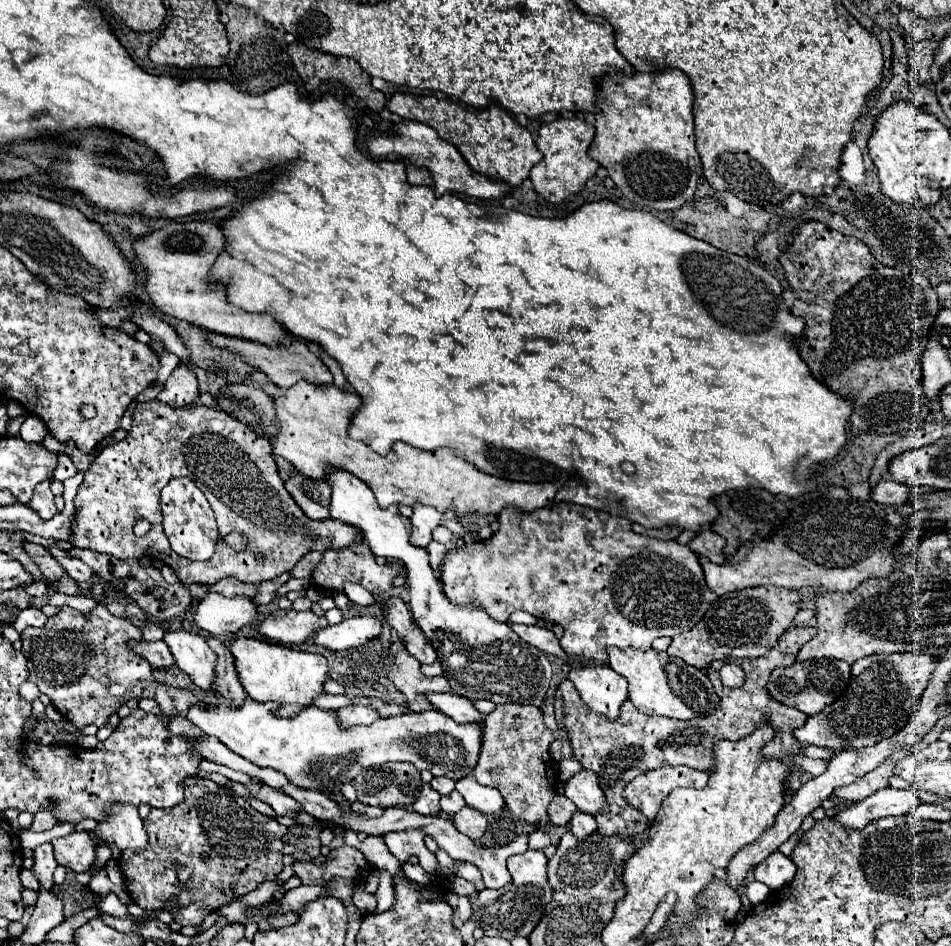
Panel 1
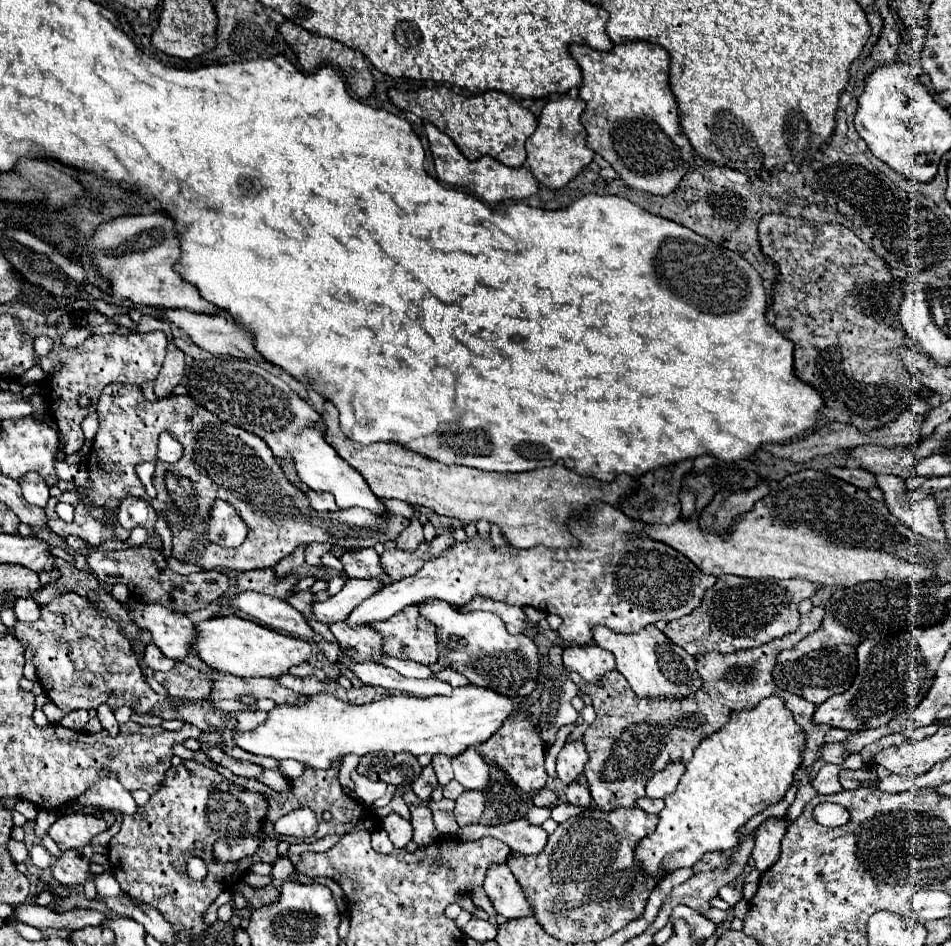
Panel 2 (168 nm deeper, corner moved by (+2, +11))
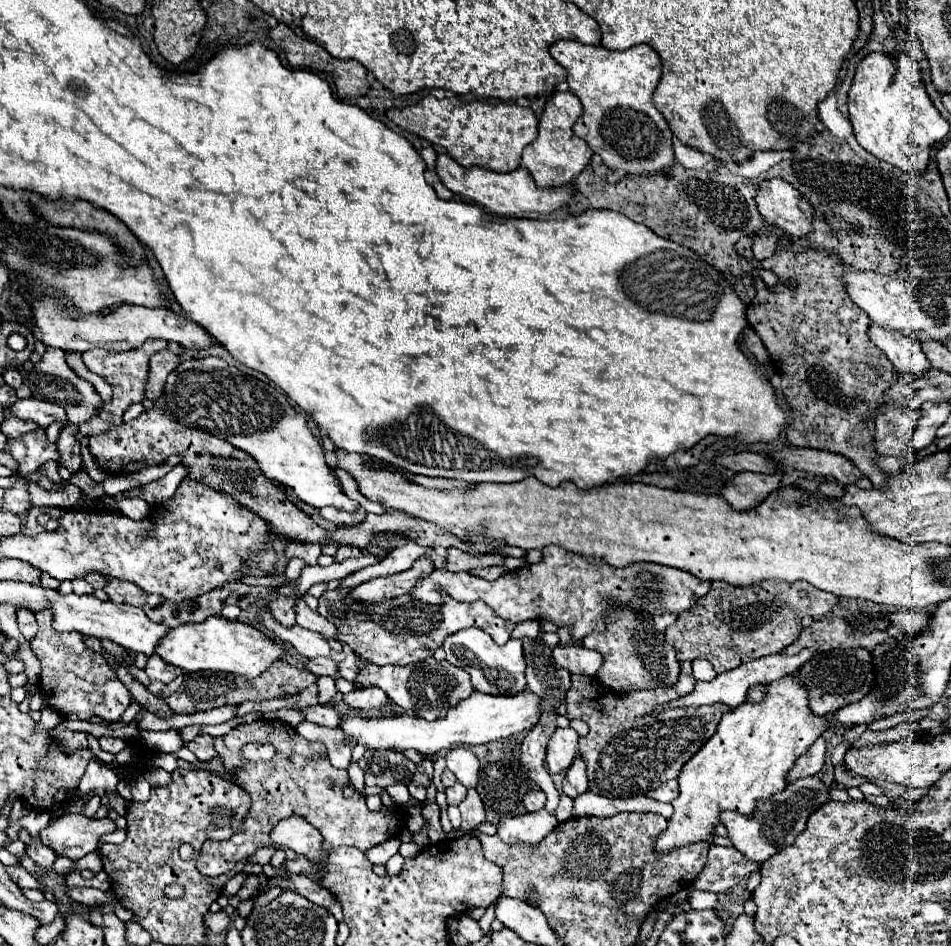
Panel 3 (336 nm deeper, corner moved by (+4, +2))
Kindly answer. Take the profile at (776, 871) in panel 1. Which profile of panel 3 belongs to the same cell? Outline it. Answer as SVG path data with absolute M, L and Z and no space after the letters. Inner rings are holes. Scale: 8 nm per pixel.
M800 778L800 782L792 782L788 784L780 794L776 794L774 798L770 798L768 802L762 804L762 808L756 810L756 814L750 816L742 816L738 812L724 812L722 814L722 824L726 826L730 840L734 842L734 848L740 850L746 858L750 858L752 862L766 862L770 856L774 856L776 852L780 852L784 846L788 846L788 836L798 836L806 830L806 820L808 816L822 806L824 802L828 802L828 788L820 778Z

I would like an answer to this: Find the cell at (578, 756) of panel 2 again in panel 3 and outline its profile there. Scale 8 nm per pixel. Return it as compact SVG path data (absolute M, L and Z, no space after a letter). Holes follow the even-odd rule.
M558 728L548 740L546 766L552 776L562 774L578 756L578 732L572 728Z

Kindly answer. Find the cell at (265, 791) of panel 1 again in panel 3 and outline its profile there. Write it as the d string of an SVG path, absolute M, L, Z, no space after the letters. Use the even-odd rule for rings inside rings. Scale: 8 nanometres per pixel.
M196 736L192 742L186 744L186 748L192 750L202 762L218 756L218 752L214 750L214 744L212 744L212 736Z

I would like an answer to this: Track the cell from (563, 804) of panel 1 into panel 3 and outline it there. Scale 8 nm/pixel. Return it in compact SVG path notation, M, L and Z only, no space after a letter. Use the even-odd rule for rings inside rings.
M532 790L524 796L524 806L528 812L536 812L542 810L546 804L546 794L542 794L542 790Z

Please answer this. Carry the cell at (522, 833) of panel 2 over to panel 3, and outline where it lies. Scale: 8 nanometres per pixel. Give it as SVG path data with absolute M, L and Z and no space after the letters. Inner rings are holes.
M538 810L532 814L522 814L516 818L508 818L500 824L498 836L506 844L528 844L538 846L546 834L550 834L558 826L558 820L550 816L546 810Z

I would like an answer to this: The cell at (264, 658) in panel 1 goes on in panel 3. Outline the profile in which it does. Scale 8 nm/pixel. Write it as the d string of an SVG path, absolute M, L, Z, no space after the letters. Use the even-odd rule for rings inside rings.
M210 616L202 624L184 624L172 628L170 634L160 640L156 654L186 672L214 670L242 674L244 678L256 678L258 674L266 672L270 664L286 658L284 648L276 640L268 638L254 626L242 624L238 620L226 620L222 616Z

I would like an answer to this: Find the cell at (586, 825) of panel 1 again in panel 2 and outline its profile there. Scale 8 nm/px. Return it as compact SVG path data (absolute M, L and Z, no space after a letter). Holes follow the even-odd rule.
M574 781L564 787L564 795L572 805L590 805L592 797L588 793L588 785L582 781Z

